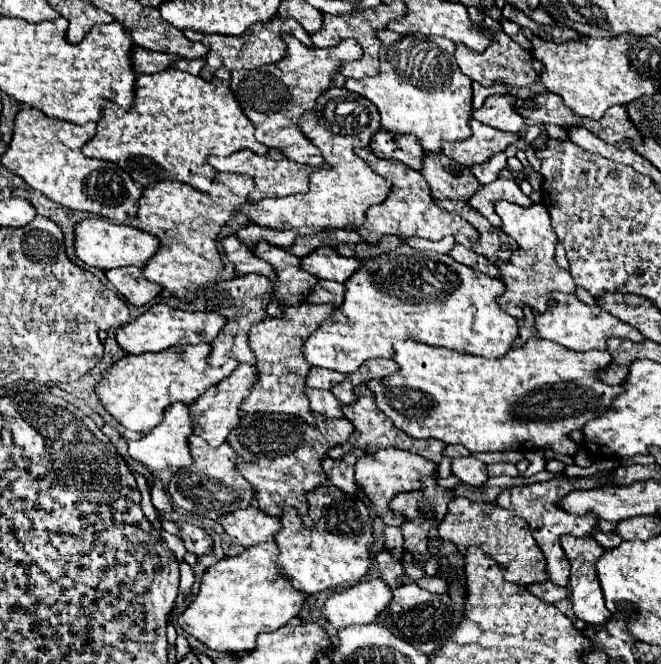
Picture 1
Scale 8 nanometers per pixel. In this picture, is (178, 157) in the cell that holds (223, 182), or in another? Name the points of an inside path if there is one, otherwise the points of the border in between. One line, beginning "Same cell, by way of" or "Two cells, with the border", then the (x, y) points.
Two cells, with the border (143, 188), (161, 180), (170, 180), (185, 183), (190, 187), (202, 189), (202, 191), (210, 191), (212, 189), (212, 177), (216, 175), (216, 171)

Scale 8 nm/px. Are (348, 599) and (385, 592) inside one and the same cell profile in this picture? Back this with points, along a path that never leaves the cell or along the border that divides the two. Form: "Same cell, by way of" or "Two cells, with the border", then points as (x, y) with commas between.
Same cell, by way of (366, 602)

